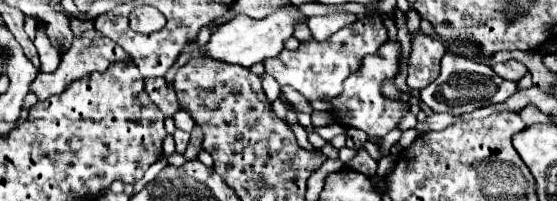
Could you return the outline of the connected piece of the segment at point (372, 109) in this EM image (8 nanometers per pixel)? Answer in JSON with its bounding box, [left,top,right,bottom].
[331,42,409,136]

